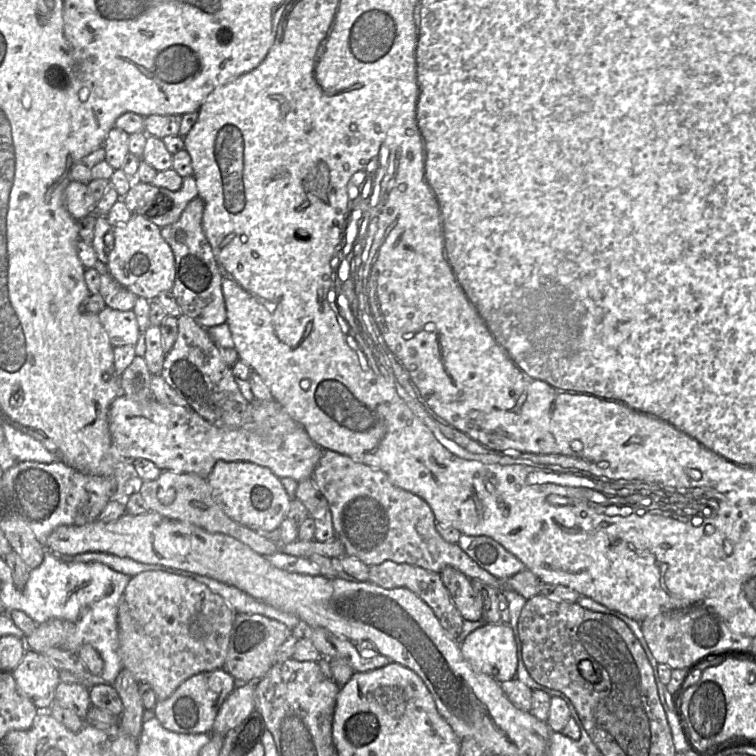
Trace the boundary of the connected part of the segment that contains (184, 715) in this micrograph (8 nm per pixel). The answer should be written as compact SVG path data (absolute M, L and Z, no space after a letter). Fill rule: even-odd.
M224 668L201 672L182 682L168 698L158 701L153 712L161 725L169 731L211 734L221 705L236 685L237 680Z

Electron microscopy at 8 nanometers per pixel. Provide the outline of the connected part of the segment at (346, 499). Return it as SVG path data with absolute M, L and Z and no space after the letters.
M323 450L311 479L328 502L328 508L332 514L334 534L343 544L345 555L355 557L367 566L392 561L415 565L436 573L440 573L443 568L451 566L469 579L480 580L502 592L512 590L526 600L540 592L542 582L527 568L506 580L501 580L475 563L458 544L445 541L436 530L437 522L428 504L417 495L395 486L388 476L379 469L357 462L347 455L332 450Z

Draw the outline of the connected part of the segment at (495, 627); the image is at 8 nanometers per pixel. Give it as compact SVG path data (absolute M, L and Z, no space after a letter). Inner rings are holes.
M487 624L460 643L461 653L471 667L497 682L516 677L517 649L509 624Z

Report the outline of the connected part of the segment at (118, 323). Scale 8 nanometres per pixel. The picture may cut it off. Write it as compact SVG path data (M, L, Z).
M106 305L98 316L112 346L136 345L140 329L133 309L122 311Z

